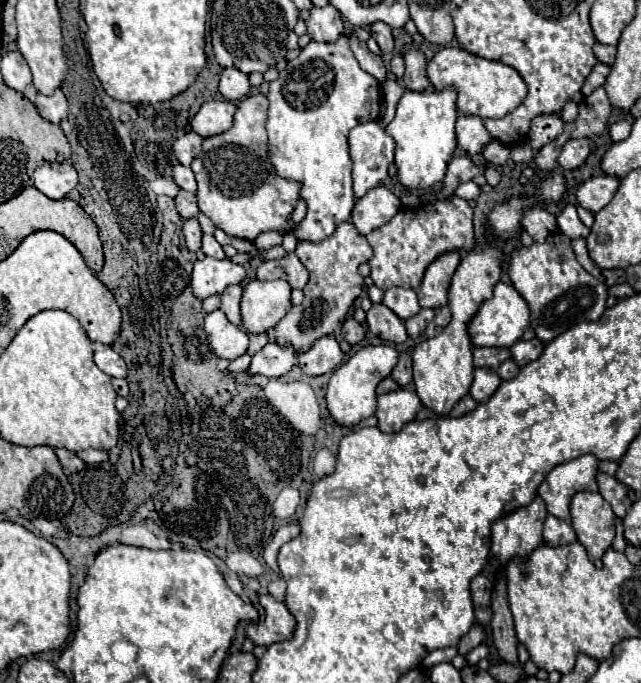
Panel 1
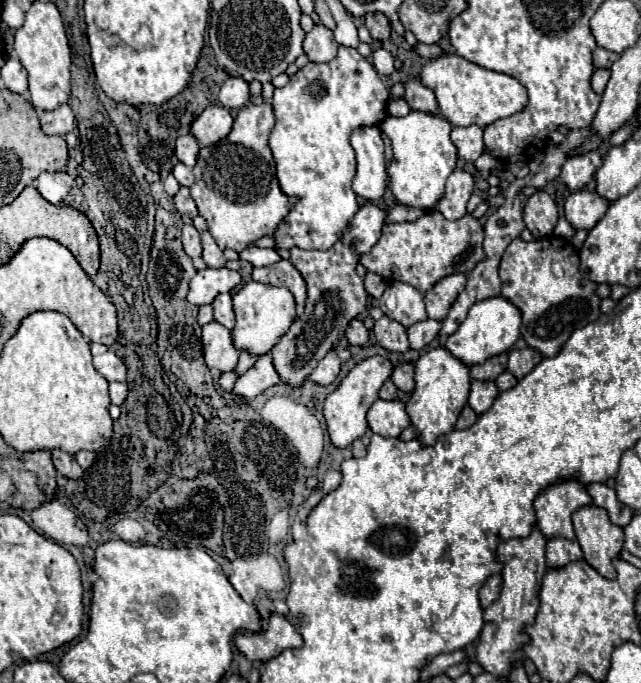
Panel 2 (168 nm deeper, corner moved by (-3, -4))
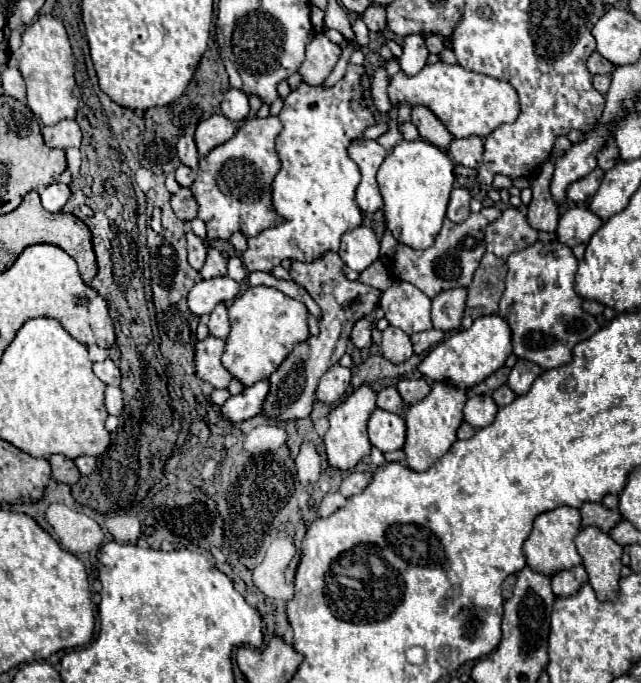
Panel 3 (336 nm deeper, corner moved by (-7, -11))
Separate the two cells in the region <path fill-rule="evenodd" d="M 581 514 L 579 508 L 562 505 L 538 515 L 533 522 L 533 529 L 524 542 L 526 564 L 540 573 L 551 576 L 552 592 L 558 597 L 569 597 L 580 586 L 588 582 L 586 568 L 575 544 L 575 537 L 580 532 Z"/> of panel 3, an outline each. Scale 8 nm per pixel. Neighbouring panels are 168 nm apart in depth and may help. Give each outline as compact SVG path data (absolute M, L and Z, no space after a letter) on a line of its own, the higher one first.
M562 505L538 515L533 522L533 529L524 542L526 564L540 573L552 576L554 573L582 564L581 555L575 544L575 537L580 532L581 514L579 508Z
M583 564L562 569L551 576L552 592L558 597L569 597L576 593L580 586L588 582L588 574Z

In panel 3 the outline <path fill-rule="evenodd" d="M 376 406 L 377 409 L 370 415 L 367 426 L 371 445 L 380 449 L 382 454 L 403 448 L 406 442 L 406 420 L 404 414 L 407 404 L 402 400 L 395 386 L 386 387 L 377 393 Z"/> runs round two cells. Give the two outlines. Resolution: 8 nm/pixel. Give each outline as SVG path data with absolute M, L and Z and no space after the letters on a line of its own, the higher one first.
M395 386L386 387L377 393L376 406L400 416L404 416L407 408L407 404L402 400Z
M377 408L370 415L367 428L371 445L382 454L399 450L406 442L406 420L391 411Z

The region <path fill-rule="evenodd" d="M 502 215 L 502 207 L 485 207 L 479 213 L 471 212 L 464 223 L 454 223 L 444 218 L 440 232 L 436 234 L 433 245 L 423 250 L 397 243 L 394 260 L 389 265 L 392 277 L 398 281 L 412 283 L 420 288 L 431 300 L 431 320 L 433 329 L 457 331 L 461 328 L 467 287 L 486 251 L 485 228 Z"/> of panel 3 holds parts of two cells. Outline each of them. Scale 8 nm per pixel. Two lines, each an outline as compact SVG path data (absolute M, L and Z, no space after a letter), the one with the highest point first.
M497 205L485 207L479 213L471 212L464 223L454 223L444 218L440 232L436 234L433 245L423 250L407 247L404 243L397 243L394 260L389 265L392 277L398 281L412 283L420 288L430 300L440 291L464 287L473 281L473 275L486 251L485 228L502 215L502 207Z
M460 287L440 291L431 299L431 320L433 329L457 331L461 328L467 288Z

